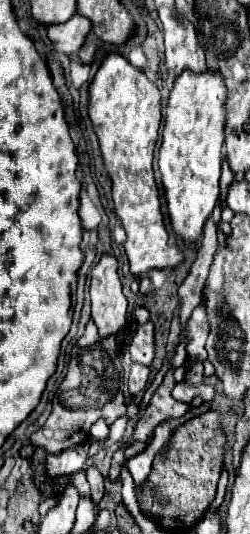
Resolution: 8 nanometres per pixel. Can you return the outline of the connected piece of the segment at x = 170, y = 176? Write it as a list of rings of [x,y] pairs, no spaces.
[[[209,68],[205,72],[183,70],[175,78],[169,94],[159,148],[159,170],[171,226],[185,242],[195,242],[201,236],[203,224],[217,204],[225,138],[225,100],[225,82],[217,70]]]

